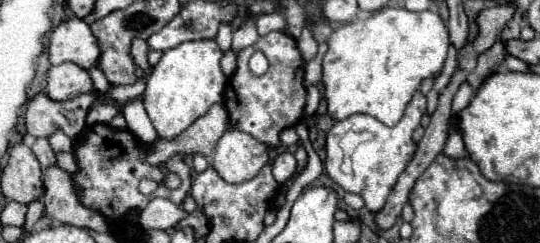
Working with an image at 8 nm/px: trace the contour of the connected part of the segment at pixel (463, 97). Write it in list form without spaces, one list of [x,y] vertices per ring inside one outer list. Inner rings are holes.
[[[465,81],[461,87],[459,87],[459,91],[457,91],[457,95],[455,95],[455,99],[453,99],[453,117],[451,117],[451,127],[455,127],[457,125],[457,121],[455,121],[455,113],[459,113],[469,101],[471,101],[471,97],[473,97],[473,87],[469,85],[469,81]]]

